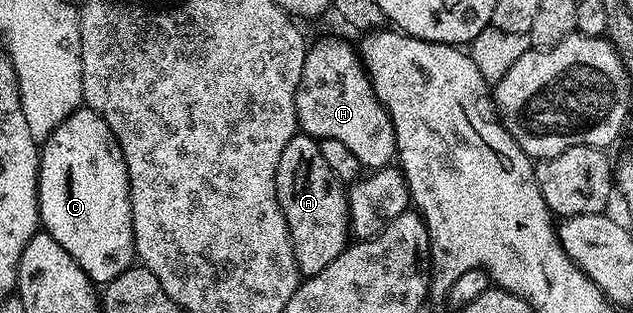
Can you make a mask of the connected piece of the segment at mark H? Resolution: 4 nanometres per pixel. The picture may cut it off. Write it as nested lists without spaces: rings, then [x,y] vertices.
[[[319,43],[316,47],[312,46],[305,57],[305,65],[301,69],[301,85],[297,89],[297,97],[295,100],[297,101],[299,131],[302,132],[302,134],[309,135],[316,141],[320,139],[336,139],[337,141],[342,141],[343,144],[345,144],[349,150],[356,155],[357,161],[361,161],[361,165],[364,169],[378,169],[386,167],[396,158],[395,126],[389,117],[389,113],[386,109],[384,109],[383,103],[377,97],[377,93],[373,89],[370,79],[367,77],[367,71],[362,65],[361,56],[354,46],[350,47],[347,43]]]

